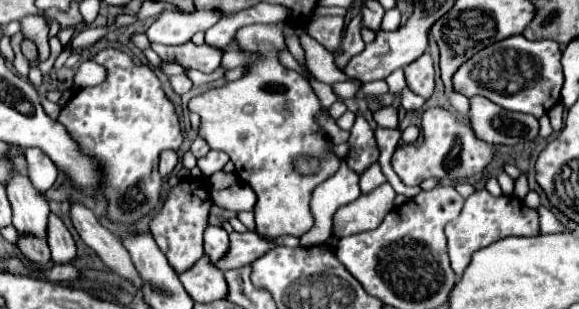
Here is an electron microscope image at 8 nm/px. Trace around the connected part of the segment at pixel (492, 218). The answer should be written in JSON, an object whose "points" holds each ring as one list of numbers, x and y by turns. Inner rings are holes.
{"points":[[485,188,475,190,467,200,465,206,453,222,445,226,445,236,449,244,449,258,451,258,451,268,455,270,457,276,463,274,465,266,469,264,469,258,473,252,493,244,495,240,507,238,507,236,537,236,539,234,539,216,537,210,525,206,523,200,517,196,491,196]]}

